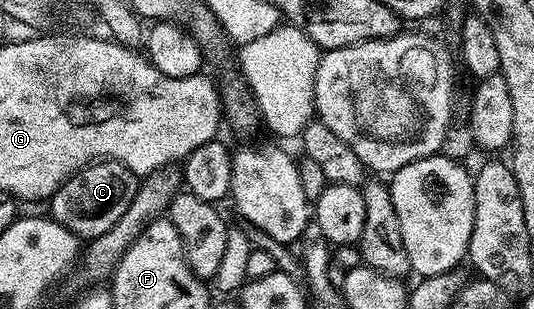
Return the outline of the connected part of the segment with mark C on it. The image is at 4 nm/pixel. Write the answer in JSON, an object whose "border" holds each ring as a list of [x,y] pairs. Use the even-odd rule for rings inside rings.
{"border":[[[99,159],[90,165],[83,166],[49,198],[49,206],[51,205],[49,213],[54,221],[61,223],[69,231],[73,231],[80,239],[100,237],[111,230],[113,223],[117,223],[117,219],[121,219],[121,215],[125,215],[125,211],[129,211],[129,203],[133,203],[133,195],[139,190],[139,187],[140,182],[135,174],[130,173],[120,161]]]}

